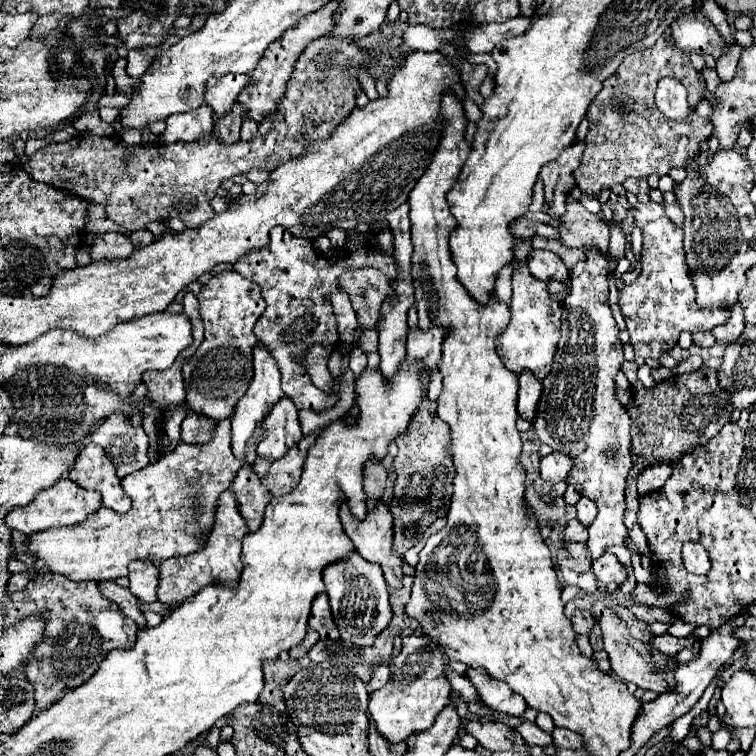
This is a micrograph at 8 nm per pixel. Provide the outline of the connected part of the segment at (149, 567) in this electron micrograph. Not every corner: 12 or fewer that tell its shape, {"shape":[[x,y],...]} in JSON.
{"shape":[[129,564],[129,590],[141,602],[157,600],[157,566]]}

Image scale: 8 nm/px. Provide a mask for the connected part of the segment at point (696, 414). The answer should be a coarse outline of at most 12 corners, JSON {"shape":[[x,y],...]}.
{"shape":[[717,370],[631,382],[631,452],[675,464],[725,420]]}

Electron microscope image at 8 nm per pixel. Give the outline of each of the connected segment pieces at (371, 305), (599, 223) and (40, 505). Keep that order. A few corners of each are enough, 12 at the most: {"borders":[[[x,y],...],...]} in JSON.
{"borders":[[[377,268],[341,274],[359,326],[375,328],[393,292]],[[569,196],[563,244],[609,258],[609,226]],[[69,478],[15,508],[7,526],[25,536],[75,526],[101,508],[101,494]]]}

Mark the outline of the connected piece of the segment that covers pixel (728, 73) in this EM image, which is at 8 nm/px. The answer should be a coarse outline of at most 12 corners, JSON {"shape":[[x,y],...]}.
{"shape":[[727,44],[717,60],[719,80],[727,82],[735,74],[741,44]]}

